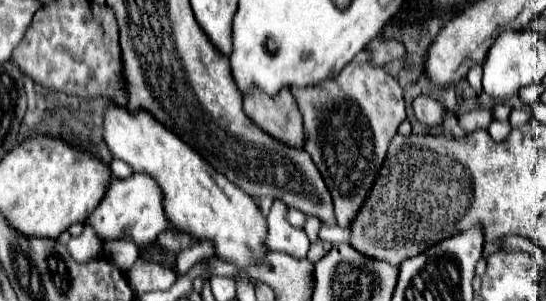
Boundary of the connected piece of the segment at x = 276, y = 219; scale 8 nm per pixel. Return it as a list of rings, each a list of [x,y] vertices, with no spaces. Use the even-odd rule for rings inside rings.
[[[276,199],[268,213],[268,249],[282,251],[296,259],[304,259],[310,249],[310,239],[304,229],[292,227],[286,219],[288,207],[284,201]]]

